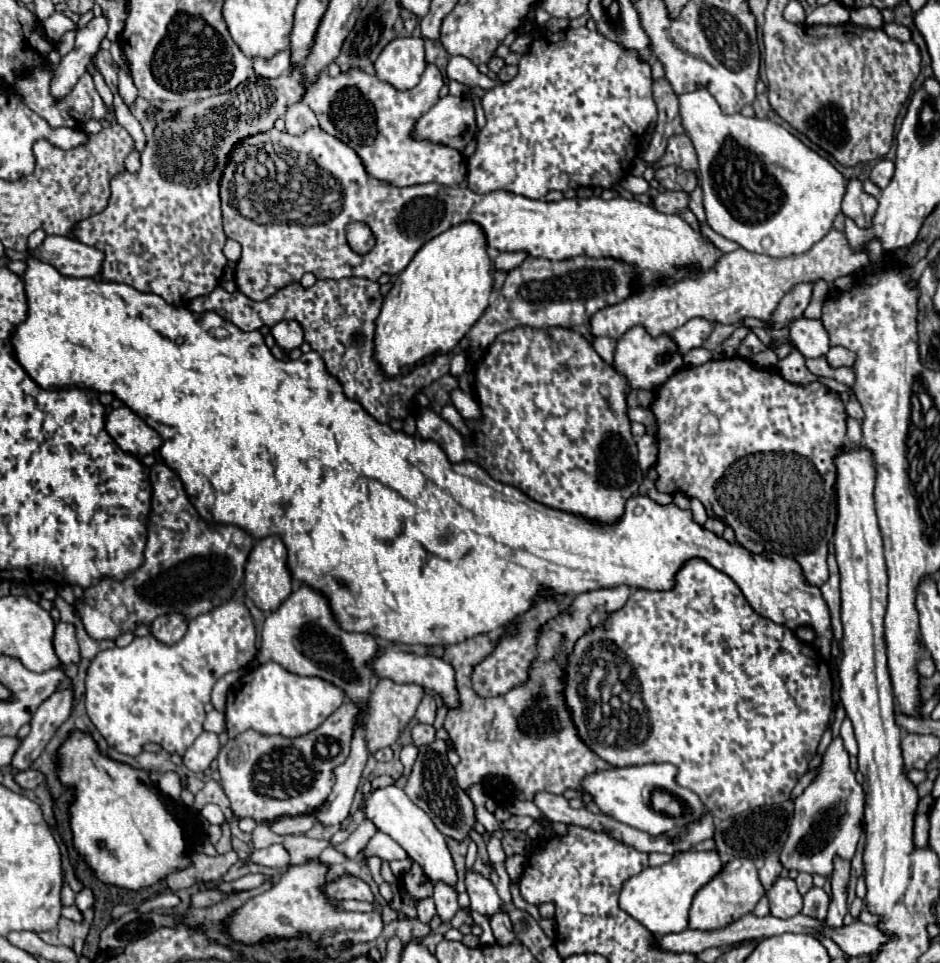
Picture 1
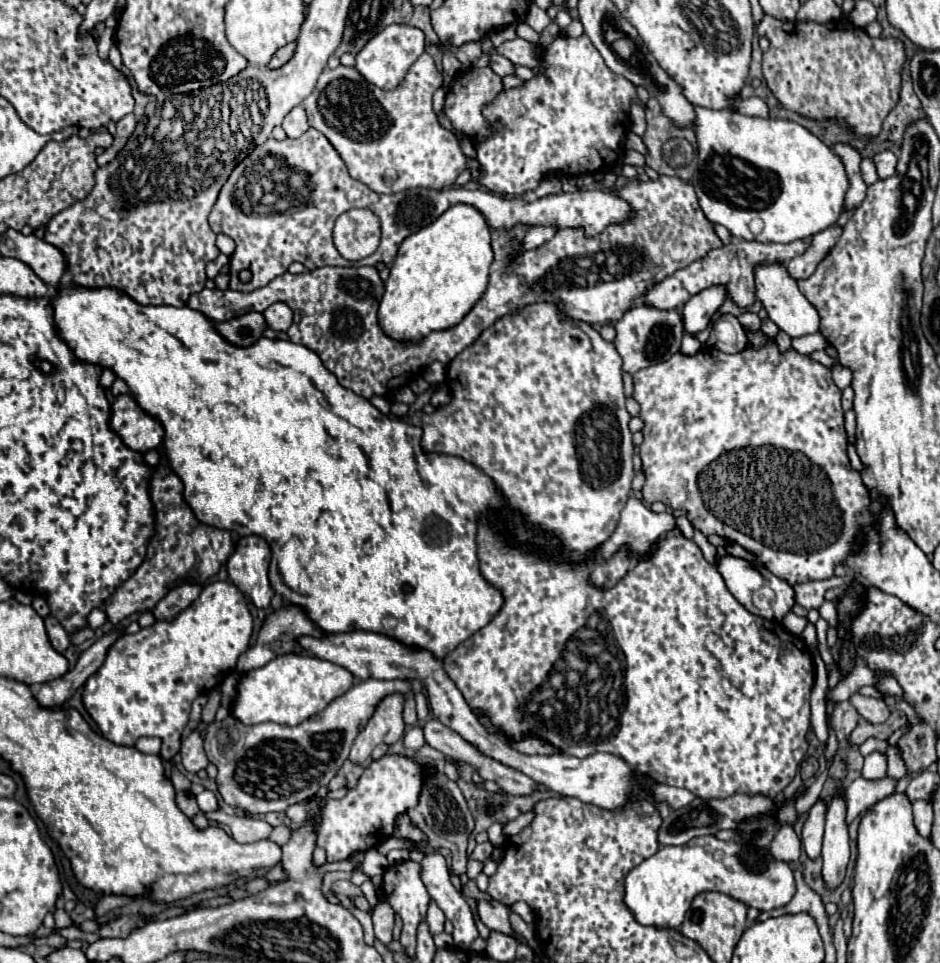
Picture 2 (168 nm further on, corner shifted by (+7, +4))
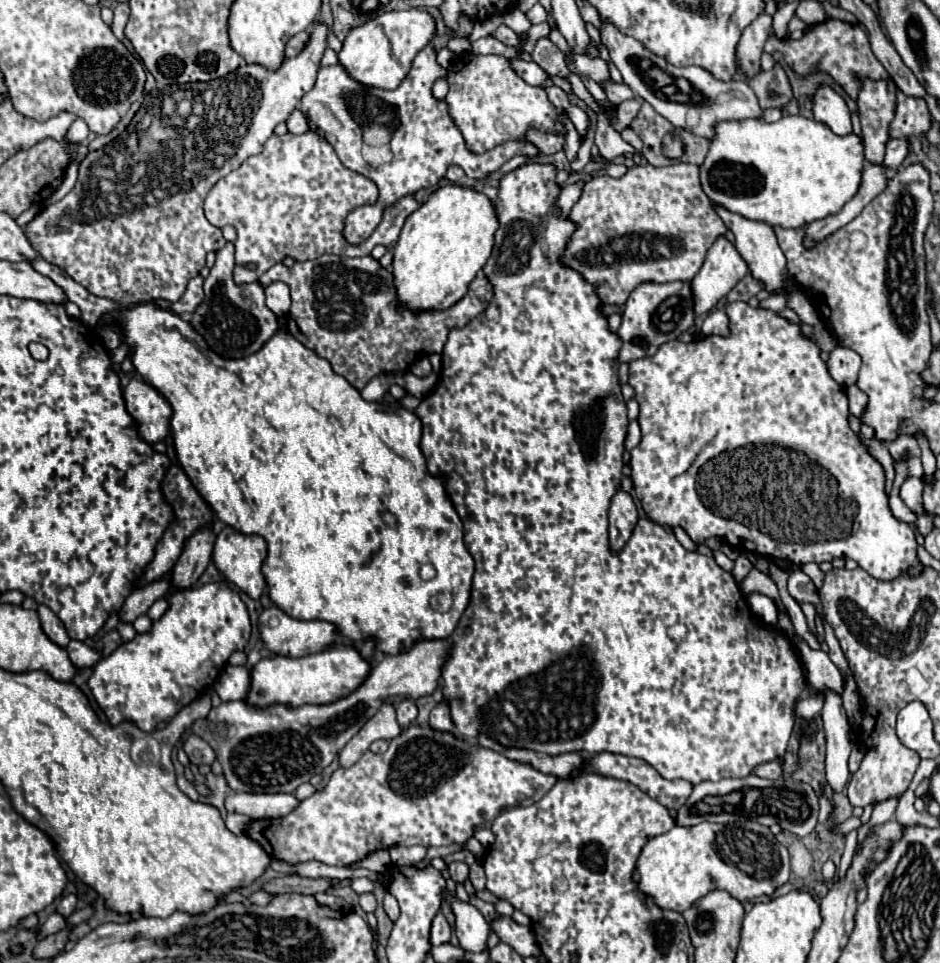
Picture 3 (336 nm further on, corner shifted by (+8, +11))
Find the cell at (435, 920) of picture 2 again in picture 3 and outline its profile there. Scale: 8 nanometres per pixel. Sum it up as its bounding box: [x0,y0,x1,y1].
[431,911,451,945]

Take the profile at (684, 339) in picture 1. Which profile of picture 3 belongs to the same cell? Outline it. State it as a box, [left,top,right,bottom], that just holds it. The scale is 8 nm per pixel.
[691,235,749,313]

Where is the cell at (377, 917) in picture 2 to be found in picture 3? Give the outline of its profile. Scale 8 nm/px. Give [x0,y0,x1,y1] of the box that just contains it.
[383,893,399,921]

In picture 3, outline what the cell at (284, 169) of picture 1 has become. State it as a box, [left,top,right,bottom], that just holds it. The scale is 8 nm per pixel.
[205,131,419,283]

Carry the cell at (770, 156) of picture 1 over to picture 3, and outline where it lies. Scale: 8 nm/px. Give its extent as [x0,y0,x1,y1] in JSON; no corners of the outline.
[701,115,865,227]

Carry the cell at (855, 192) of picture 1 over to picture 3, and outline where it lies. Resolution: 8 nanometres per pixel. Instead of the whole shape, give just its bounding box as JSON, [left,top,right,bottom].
[811,85,851,135]

